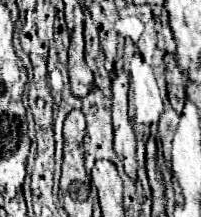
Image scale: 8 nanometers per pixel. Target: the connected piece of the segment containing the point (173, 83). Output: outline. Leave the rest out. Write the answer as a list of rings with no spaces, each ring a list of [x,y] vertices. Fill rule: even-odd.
[[[167,53],[167,55],[165,55],[165,63],[167,63],[167,69],[165,69],[165,77],[167,77],[167,95],[169,95],[169,101],[171,101],[173,109],[175,109],[177,113],[181,113],[183,103],[185,103],[183,73],[181,73],[179,67],[177,67],[175,55]]]

